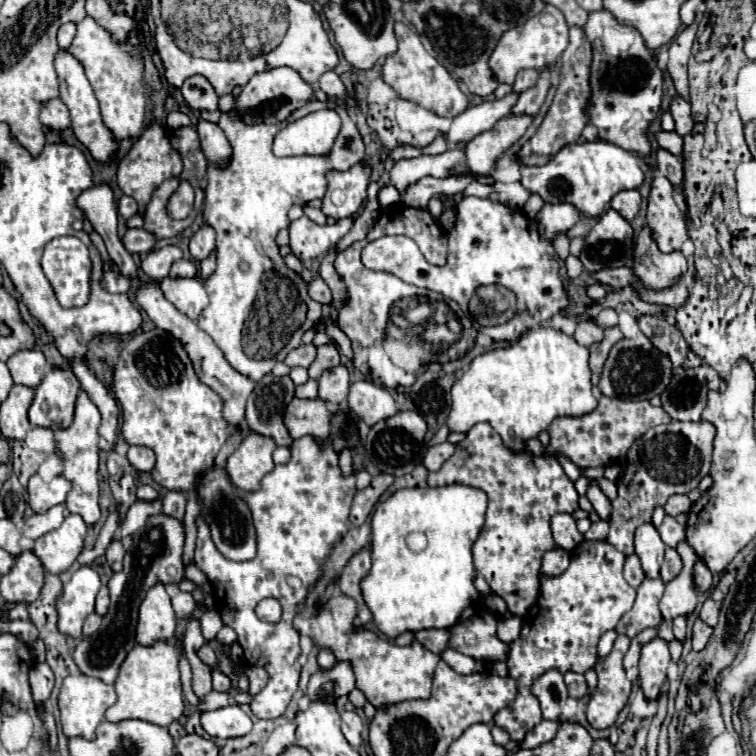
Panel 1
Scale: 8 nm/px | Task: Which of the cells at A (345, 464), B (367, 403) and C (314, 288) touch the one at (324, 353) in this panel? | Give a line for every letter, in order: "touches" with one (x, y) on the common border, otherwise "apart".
A: apart
B: apart
C: apart

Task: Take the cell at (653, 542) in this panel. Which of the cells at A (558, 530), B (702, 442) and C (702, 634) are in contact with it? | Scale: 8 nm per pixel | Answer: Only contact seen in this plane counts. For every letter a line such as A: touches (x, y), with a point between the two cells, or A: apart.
A: apart
B: touches (635, 533)
C: apart

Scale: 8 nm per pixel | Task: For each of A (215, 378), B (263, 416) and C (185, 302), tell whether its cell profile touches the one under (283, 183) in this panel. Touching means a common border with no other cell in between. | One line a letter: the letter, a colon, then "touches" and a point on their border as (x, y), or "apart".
A: touches (223, 353)
B: touches (263, 376)
C: touches (207, 303)

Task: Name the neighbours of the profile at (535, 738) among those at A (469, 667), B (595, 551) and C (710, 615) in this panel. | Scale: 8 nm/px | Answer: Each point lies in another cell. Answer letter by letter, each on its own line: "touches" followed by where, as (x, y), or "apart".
A: apart
B: touches (531, 730)
C: apart

